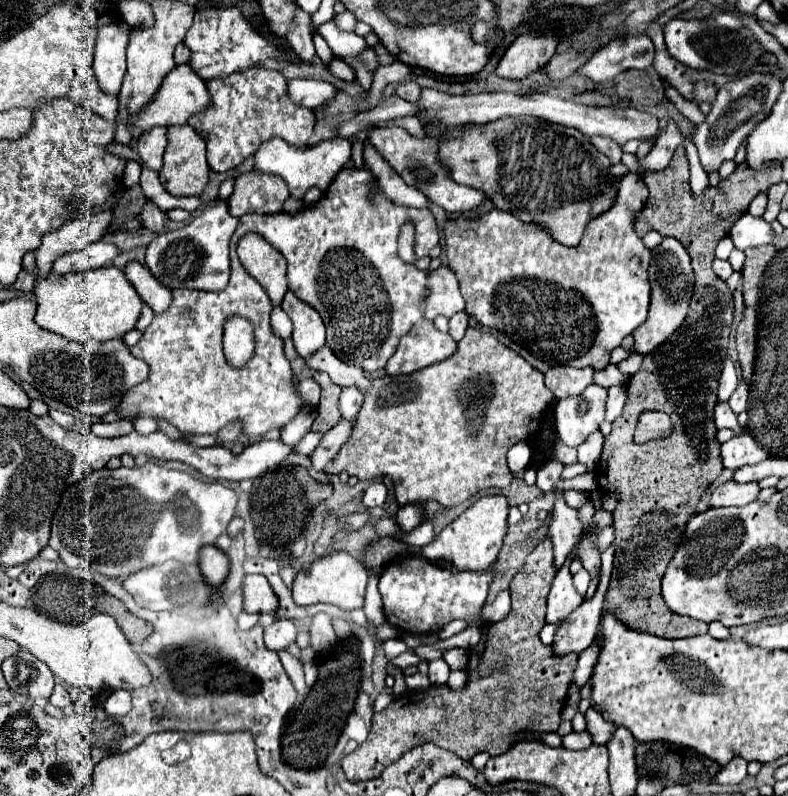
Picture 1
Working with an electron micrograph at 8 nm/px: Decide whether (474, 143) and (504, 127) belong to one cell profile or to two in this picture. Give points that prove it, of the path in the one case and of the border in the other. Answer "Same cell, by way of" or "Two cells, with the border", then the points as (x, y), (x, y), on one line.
Same cell, by way of (488, 130)

